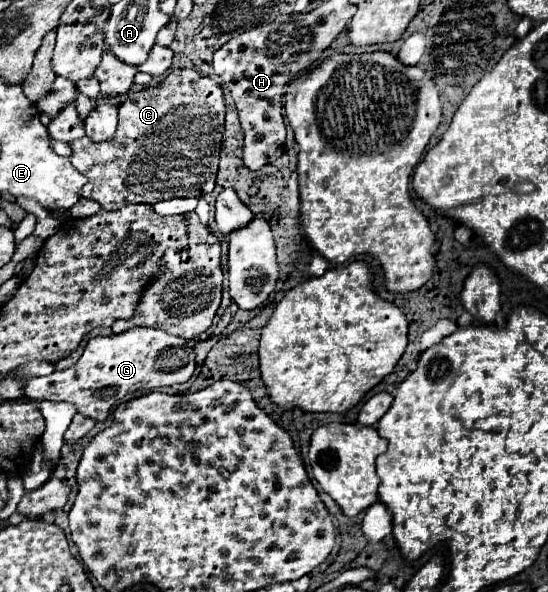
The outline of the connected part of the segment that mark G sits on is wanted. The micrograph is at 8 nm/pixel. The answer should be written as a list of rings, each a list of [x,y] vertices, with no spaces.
[[[129,328],[121,334],[95,336],[87,342],[83,356],[67,370],[33,378],[25,386],[29,400],[71,402],[77,410],[97,422],[107,420],[111,410],[125,398],[139,398],[163,386],[183,384],[193,376],[195,352],[187,340],[159,328]]]

